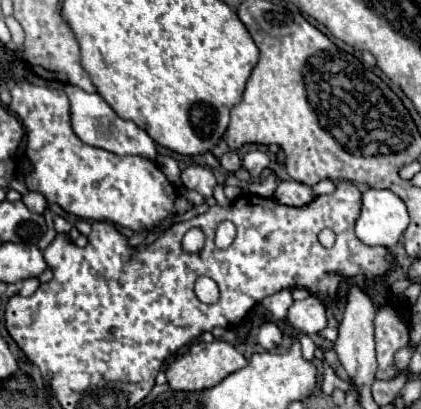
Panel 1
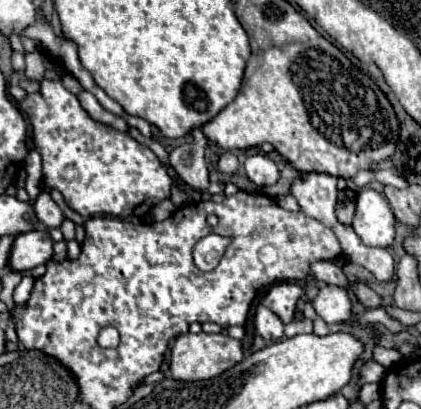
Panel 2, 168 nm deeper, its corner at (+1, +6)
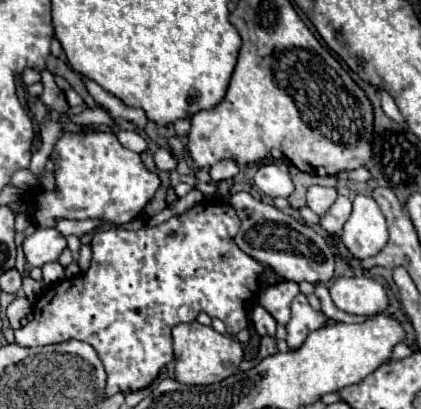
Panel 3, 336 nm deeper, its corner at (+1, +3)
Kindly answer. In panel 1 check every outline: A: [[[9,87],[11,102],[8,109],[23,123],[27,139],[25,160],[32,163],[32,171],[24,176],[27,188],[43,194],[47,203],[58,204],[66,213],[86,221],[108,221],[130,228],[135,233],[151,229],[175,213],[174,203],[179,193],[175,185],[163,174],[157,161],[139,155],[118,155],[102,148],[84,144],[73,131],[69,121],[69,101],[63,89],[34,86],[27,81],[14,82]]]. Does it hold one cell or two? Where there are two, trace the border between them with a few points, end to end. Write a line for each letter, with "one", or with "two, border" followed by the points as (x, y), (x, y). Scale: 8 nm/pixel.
A: one

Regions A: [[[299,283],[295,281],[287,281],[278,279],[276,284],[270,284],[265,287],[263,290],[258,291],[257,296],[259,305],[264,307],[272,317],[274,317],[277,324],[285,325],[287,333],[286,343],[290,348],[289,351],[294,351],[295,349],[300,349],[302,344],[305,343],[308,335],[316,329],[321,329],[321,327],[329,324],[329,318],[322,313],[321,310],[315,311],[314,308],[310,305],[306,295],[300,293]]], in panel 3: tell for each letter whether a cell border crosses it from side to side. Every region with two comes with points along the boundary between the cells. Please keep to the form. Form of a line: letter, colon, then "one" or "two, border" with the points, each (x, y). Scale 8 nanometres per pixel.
A: two, border (299, 292), (291, 300), (290, 318), (286, 325)

